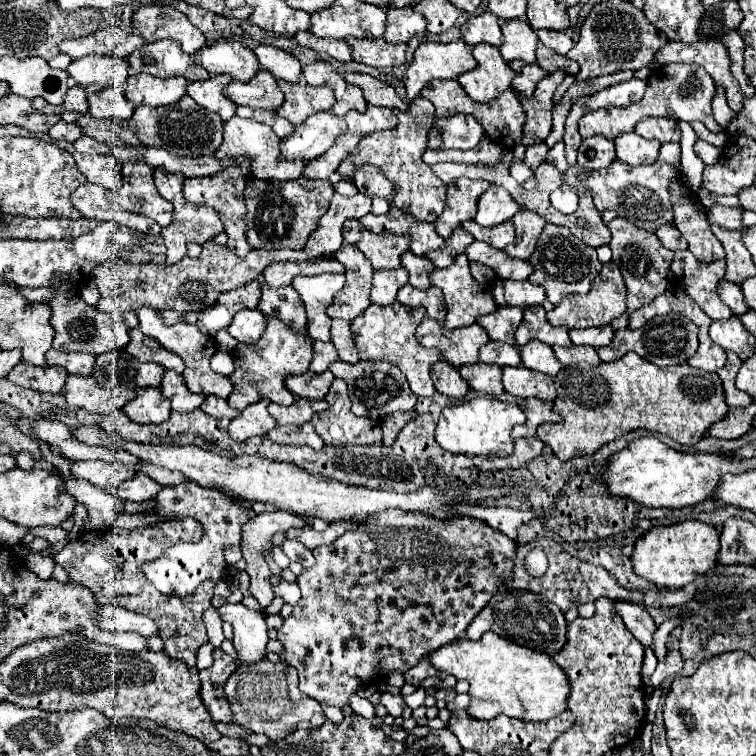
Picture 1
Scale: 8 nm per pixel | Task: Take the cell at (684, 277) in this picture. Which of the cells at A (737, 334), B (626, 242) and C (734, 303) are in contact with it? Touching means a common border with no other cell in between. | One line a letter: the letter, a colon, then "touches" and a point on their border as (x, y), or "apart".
A: touches (723, 319)
B: touches (672, 270)
C: touches (720, 298)

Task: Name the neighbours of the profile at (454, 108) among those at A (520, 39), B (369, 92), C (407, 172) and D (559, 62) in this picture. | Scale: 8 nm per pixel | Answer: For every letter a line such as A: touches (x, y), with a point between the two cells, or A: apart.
A: apart
B: apart
C: touches (432, 104)
D: apart

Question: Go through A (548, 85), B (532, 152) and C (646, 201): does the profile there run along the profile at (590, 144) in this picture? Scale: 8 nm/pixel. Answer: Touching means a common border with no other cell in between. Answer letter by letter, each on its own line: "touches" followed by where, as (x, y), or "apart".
A: apart
B: apart
C: touches (596, 170)

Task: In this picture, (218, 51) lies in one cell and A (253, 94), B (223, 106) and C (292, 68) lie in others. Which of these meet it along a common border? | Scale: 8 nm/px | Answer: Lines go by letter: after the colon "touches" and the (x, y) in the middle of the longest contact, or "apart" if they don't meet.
A: touches (248, 80)
B: touches (222, 74)
C: touches (256, 58)

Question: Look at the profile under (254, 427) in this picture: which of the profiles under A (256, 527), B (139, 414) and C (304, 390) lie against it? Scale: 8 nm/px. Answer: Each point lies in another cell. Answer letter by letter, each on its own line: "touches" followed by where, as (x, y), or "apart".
A: apart
B: apart
C: apart

